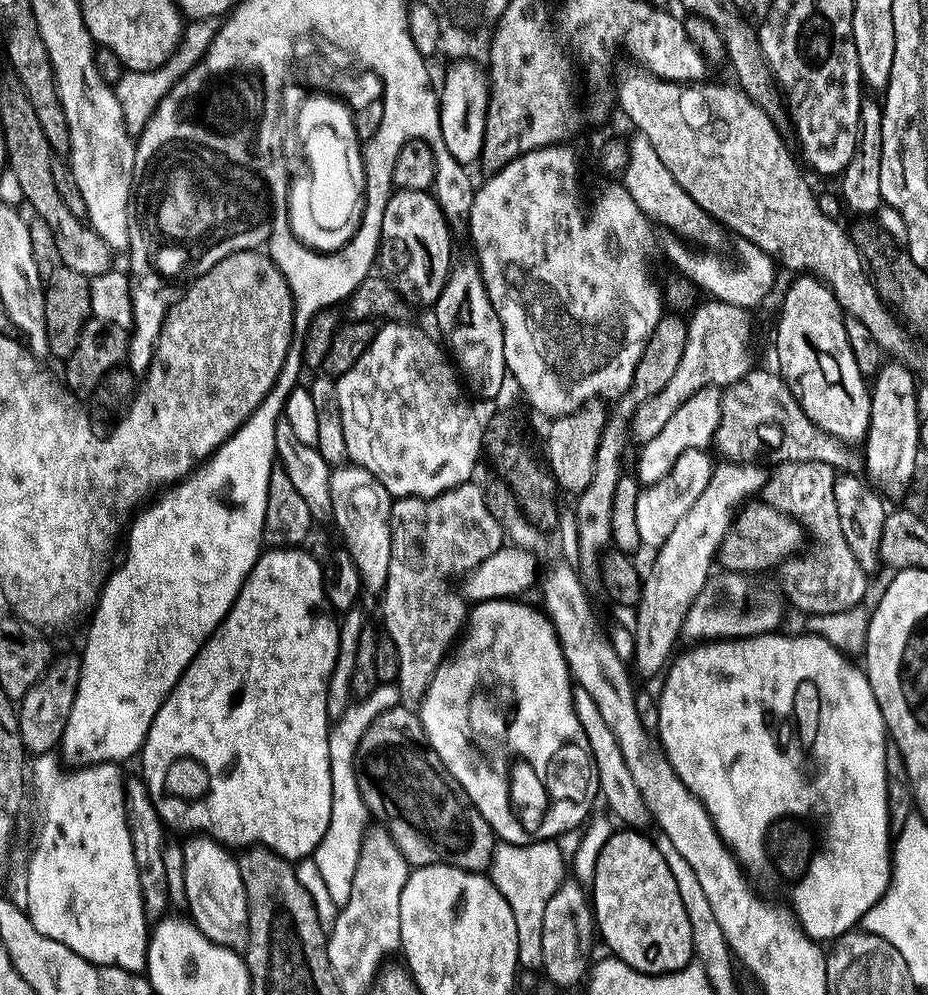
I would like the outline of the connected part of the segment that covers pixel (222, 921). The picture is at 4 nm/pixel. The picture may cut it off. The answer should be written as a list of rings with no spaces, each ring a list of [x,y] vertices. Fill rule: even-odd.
[[[192,834],[183,841],[187,915],[196,929],[216,944],[244,950],[248,947],[248,903],[237,857],[211,836]]]

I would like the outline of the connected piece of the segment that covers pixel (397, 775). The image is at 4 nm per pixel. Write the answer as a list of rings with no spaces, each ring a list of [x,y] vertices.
[[[397,706],[378,714],[378,718],[366,726],[362,742],[358,742],[354,774],[358,778],[358,790],[368,807],[368,815],[380,819],[377,821],[387,828],[390,838],[394,838],[409,865],[425,868],[431,864],[445,864],[467,872],[484,872],[491,865],[498,837],[486,818],[482,818],[482,814],[470,802],[466,790],[462,790],[454,774],[446,770],[442,758],[438,758],[438,754],[434,754],[428,745],[419,715],[408,708],[411,707]]]

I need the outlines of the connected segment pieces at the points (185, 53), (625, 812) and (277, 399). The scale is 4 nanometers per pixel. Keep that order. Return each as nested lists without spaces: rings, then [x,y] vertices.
[[[202,18],[201,20],[189,19],[185,23],[180,38],[180,45],[174,50],[174,54],[162,66],[145,72],[125,71],[124,77],[115,84],[116,97],[122,106],[122,118],[126,122],[126,130],[133,134],[143,133],[144,127],[150,122],[150,118],[156,113],[156,108],[162,102],[162,98],[199,60],[204,59],[208,52],[212,39],[220,30],[221,21],[216,18]]]
[[[578,686],[573,687],[572,702],[574,714],[578,718],[578,722],[582,722],[582,734],[586,734],[586,742],[590,746],[590,754],[596,767],[598,792],[602,800],[608,803],[609,810],[607,809],[607,811],[617,821],[620,819],[624,823],[621,825],[627,826],[629,829],[647,829],[647,824],[650,824],[648,807],[638,790],[638,785],[634,783],[634,777],[630,775],[630,769],[626,767],[626,758],[622,758],[622,749],[618,746],[618,738],[614,738],[614,733],[610,731],[610,725],[602,718],[598,706],[590,698],[590,694],[586,694],[586,690],[582,690]]]
[[[293,342],[270,394],[266,394],[258,410],[189,476],[161,491],[147,507],[131,517],[126,528],[128,553],[113,572],[111,569],[90,616],[92,625],[80,656],[78,694],[74,694],[74,706],[58,749],[65,765],[78,769],[90,764],[125,762],[131,756],[133,759],[144,747],[154,714],[158,714],[188,663],[231,610],[240,587],[262,554],[266,494],[270,470],[276,460],[276,427],[283,417],[284,403],[298,386],[296,379],[303,368],[300,344]]]

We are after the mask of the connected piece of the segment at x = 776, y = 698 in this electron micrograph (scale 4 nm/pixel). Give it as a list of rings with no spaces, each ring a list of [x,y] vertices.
[[[783,631],[767,632],[761,636],[743,636],[741,640],[709,640],[688,646],[667,665],[663,673],[664,685],[658,691],[658,724],[656,732],[660,745],[664,747],[674,774],[699,798],[702,806],[712,816],[718,834],[724,839],[732,855],[749,873],[756,872],[769,863],[766,841],[768,829],[778,818],[805,818],[820,816],[824,823],[824,841],[819,841],[807,872],[791,885],[790,907],[796,913],[796,923],[804,929],[811,940],[817,942],[835,941],[846,932],[853,931],[860,919],[882,898],[892,877],[893,833],[888,827],[888,795],[886,794],[886,729],[882,710],[872,693],[867,675],[851,664],[849,657],[820,636],[783,636]]]

